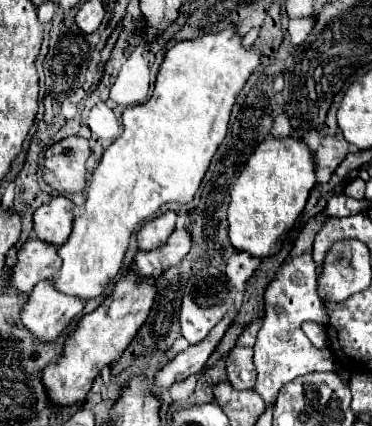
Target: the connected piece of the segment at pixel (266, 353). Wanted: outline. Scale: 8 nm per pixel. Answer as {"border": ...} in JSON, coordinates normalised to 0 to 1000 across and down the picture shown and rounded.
{"border":[[[812,599],[763,617],[742,641],[742,655],[720,669],[710,707],[715,739],[683,810],[683,857],[694,871],[683,913],[704,927],[715,951],[726,951],[763,899],[839,871],[903,871],[914,857],[887,819],[849,819],[806,772],[812,754],[823,749],[866,763],[882,758],[882,730],[849,688],[849,617],[833,599]]]}

